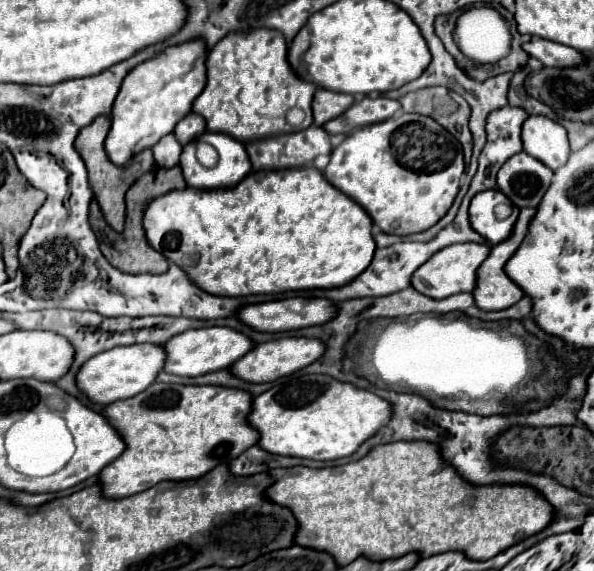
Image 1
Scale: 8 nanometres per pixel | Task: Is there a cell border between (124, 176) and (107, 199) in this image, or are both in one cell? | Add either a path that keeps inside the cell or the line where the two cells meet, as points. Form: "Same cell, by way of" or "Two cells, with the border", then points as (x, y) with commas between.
Same cell, by way of (119, 189)

